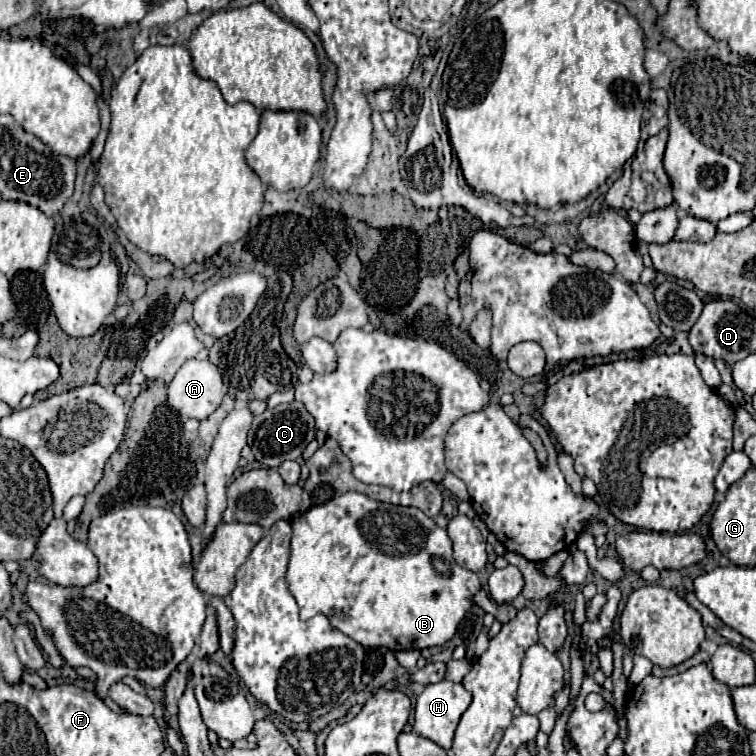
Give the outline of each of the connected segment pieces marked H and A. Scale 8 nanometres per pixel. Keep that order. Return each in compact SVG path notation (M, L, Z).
M441 680L437 684L429 684L417 696L413 732L423 736L423 738L429 738L435 744L439 744L441 748L449 750L451 742L453 742L453 732L457 728L457 722L459 722L461 714L469 708L469 704L471 704L471 694L463 688L463 684L457 684L457 682L451 682L451 680Z
M191 358L191 360L187 360L177 370L173 382L169 384L169 404L181 416L195 418L195 420L205 420L209 414L213 414L219 408L223 396L225 396L225 388L223 388L221 372L207 358Z

